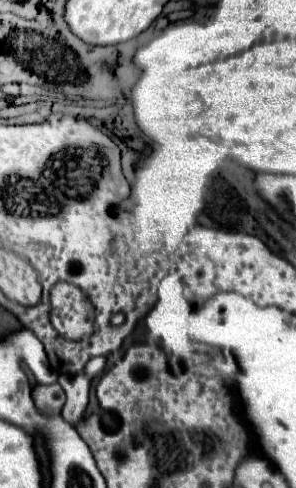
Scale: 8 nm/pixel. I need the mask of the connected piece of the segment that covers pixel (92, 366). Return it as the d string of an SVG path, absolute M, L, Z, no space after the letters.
M95 357L85 365L85 371L89 377L95 377L103 372L105 367L105 357Z

